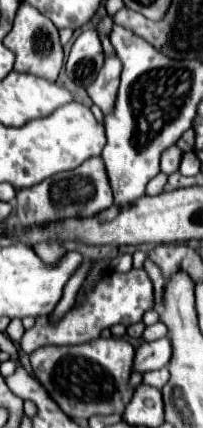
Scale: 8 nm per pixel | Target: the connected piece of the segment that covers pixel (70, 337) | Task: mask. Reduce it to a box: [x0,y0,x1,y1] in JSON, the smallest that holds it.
[19,269,153,355]

